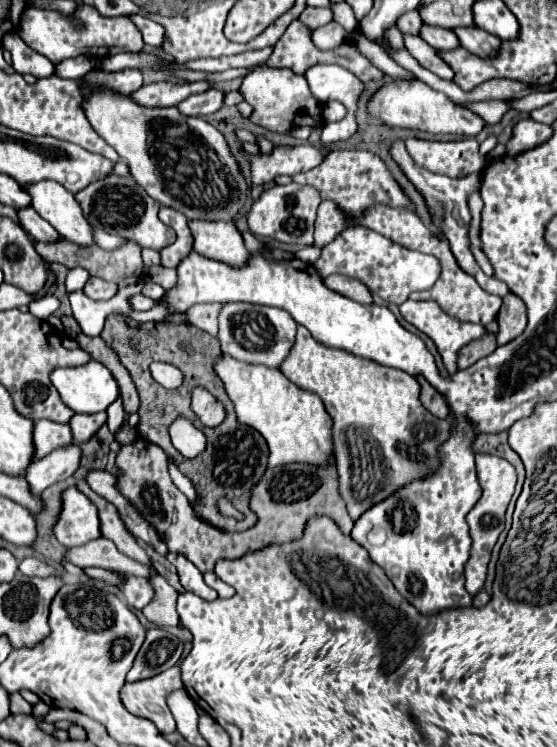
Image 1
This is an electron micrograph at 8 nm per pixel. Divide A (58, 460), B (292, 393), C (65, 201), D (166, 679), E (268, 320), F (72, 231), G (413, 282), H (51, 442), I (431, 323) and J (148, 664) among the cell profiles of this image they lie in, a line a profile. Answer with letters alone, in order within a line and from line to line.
A
B
C F
D
E
G
H
I
J

